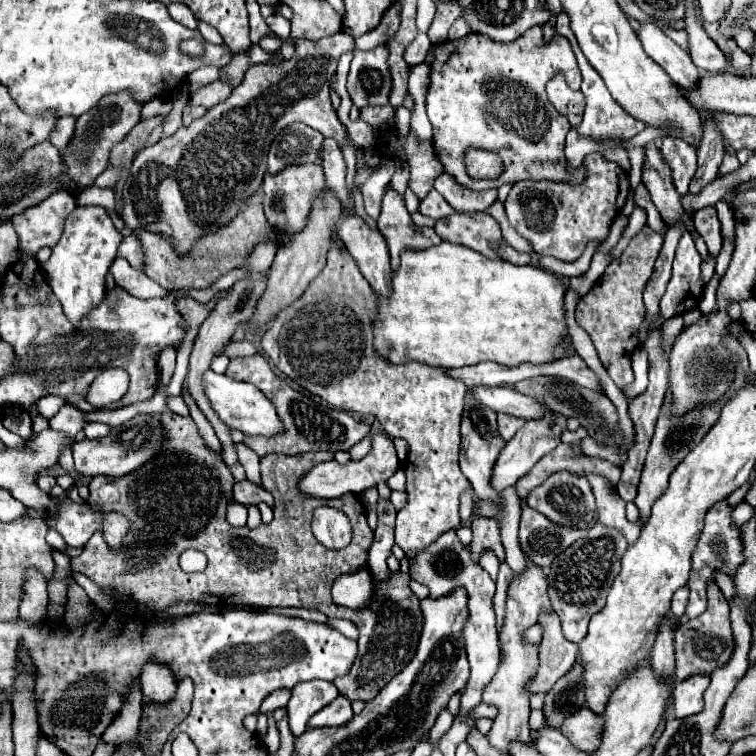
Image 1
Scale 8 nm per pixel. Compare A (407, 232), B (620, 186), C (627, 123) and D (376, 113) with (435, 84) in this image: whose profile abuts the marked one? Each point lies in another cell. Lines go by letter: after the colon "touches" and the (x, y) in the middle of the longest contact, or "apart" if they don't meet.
A: apart
B: touches (557, 181)
C: touches (575, 56)
D: apart

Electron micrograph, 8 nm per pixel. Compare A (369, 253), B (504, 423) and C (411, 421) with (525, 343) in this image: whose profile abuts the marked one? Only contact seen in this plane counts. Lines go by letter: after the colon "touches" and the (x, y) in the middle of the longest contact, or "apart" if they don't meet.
A: touches (390, 288)
B: apart
C: touches (385, 356)

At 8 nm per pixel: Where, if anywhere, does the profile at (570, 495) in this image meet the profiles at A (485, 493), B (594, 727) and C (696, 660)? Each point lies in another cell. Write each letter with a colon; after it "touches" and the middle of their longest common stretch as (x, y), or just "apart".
A: apart
B: apart
C: apart

